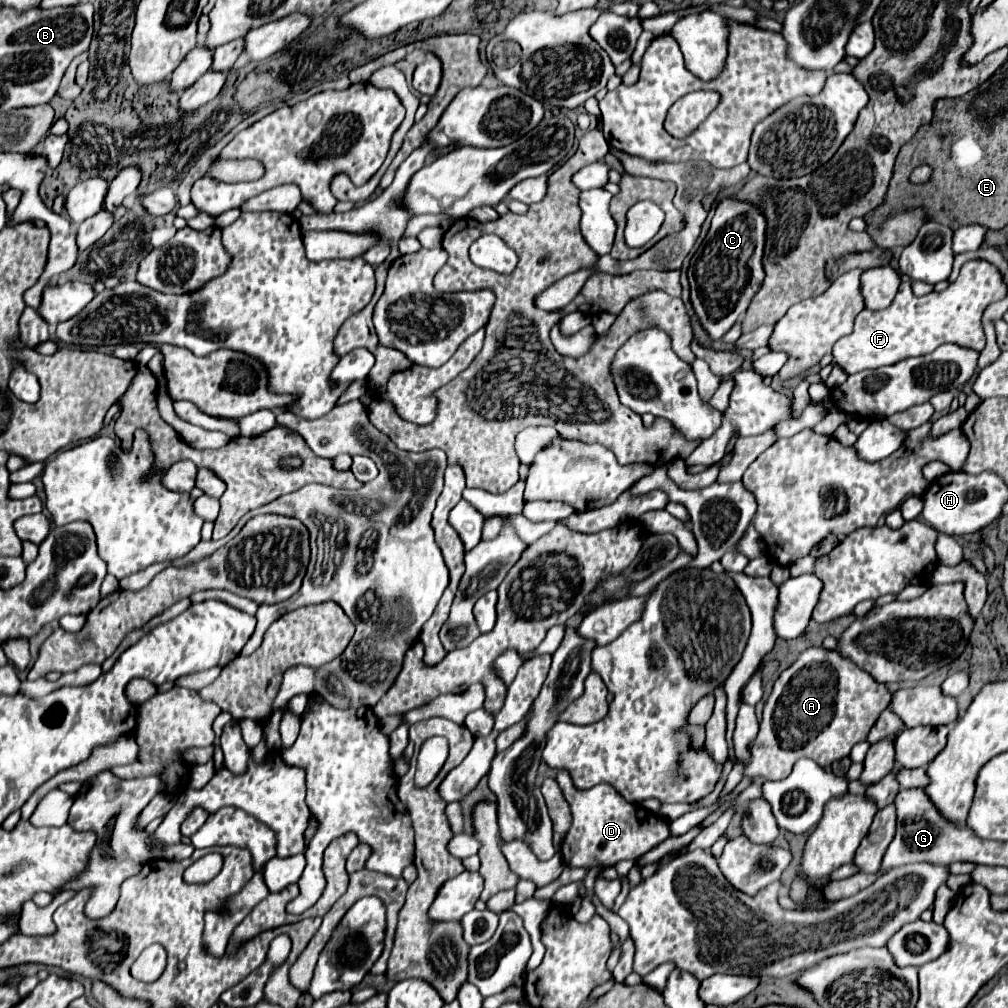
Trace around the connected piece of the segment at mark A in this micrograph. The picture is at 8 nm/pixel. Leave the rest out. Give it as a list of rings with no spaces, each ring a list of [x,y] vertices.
[[[809,648],[787,670],[779,674],[771,696],[763,706],[759,734],[749,744],[749,760],[737,760],[727,776],[721,796],[729,794],[741,778],[783,780],[791,774],[799,758],[811,758],[821,768],[849,756],[857,742],[863,742],[877,722],[881,710],[891,702],[887,686],[875,682],[867,672],[861,672],[851,660],[845,660],[837,650]]]

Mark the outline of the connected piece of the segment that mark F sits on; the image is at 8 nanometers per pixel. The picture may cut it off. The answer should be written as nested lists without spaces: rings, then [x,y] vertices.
[[[971,260],[961,268],[957,282],[949,284],[943,292],[931,292],[917,298],[911,292],[911,282],[901,282],[901,288],[893,304],[885,310],[863,310],[855,318],[855,328],[849,336],[841,338],[833,346],[835,364],[847,374],[861,370],[881,368],[897,364],[905,358],[933,352],[945,342],[953,342],[981,352],[985,348],[985,334],[981,328],[981,314],[991,304],[1007,294],[1003,278],[995,266],[985,260]]]

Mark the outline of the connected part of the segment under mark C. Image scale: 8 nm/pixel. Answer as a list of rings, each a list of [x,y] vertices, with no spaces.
[[[733,196],[719,200],[711,228],[699,250],[693,254],[687,272],[693,308],[701,320],[701,326],[713,340],[719,340],[735,324],[739,314],[747,310],[751,298],[761,288],[761,282],[765,278],[761,264],[765,232],[767,220],[759,206],[737,200]]]

